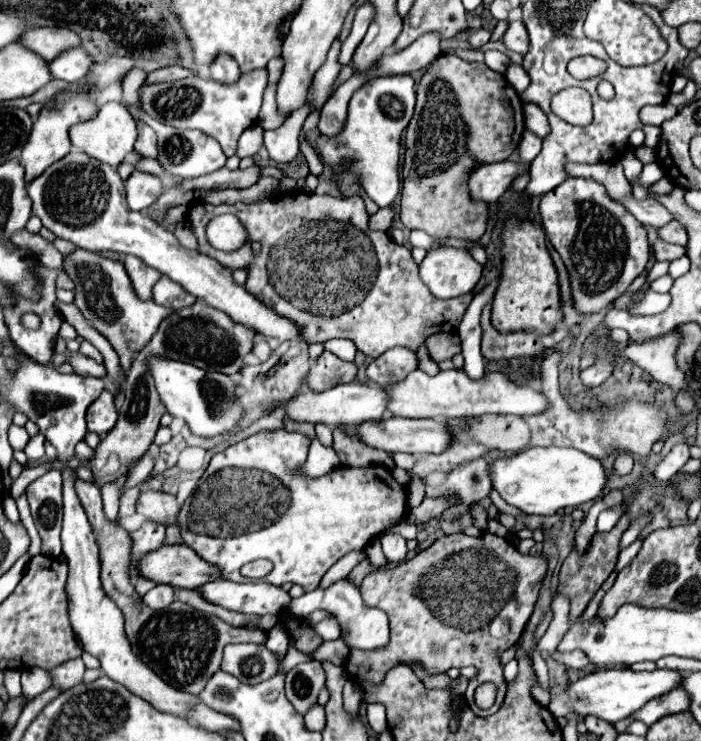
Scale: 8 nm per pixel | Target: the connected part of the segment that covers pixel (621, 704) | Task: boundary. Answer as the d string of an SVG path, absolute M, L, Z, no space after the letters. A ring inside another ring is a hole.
M632 669L594 671L594 673L580 677L560 697L552 699L548 709L554 717L564 717L568 711L576 711L578 715L594 715L604 721L616 723L636 713L636 709L642 709L648 701L664 693L670 693L674 687L680 685L680 677L682 673L672 671L672 669L654 669L654 671L640 671L640 673Z

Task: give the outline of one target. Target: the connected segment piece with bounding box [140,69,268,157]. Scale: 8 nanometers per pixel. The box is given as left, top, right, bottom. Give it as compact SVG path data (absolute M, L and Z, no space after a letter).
M256 69L252 73L244 73L236 85L220 85L212 79L188 77L174 83L160 83L140 89L140 105L142 109L166 125L178 129L198 129L214 137L226 157L235 154L240 135L254 125L258 119L258 111L262 105L262 93L266 89L266 69Z

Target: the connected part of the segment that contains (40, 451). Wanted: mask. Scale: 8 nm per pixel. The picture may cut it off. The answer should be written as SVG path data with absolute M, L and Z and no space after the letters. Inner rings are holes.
M40 433L28 441L28 445L26 445L26 449L24 449L28 461L40 461L40 459L44 457L44 441L46 441L46 439L44 439Z

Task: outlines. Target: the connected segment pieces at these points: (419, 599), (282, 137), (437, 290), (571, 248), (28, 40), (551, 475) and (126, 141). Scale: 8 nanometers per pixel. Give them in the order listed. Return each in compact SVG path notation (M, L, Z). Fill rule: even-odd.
M462 533L444 535L432 547L428 547L426 551L420 551L416 557L412 557L406 563L400 563L394 569L372 571L364 579L360 593L366 605L386 611L390 621L390 645L382 651L350 651L350 657L346 663L346 671L350 679L370 681L378 685L382 683L386 671L396 667L398 663L420 663L424 669L428 669L430 676L446 673L450 668L460 669L460 667L472 665L476 667L478 673L476 677L470 679L464 699L478 717L488 717L496 713L506 693L506 681L502 679L502 667L498 663L498 655L518 641L524 629L524 621L528 621L534 611L546 571L548 571L548 559L544 553L522 555L516 547L506 543L504 537L496 537L490 533L484 533L478 539ZM486 681L498 687L498 697L494 707L478 709L472 695L474 695L474 689Z
M306 103L304 107L300 107L298 111L292 113L292 117L288 117L288 121L274 131L266 131L264 133L264 145L270 153L270 157L274 161L294 161L296 155L300 153L298 149L298 131L304 123L304 119L310 113L310 105Z
M444 247L428 251L420 263L420 279L438 299L452 299L470 293L482 277L482 265L466 249Z
M582 177L566 179L562 185L558 185L542 197L540 215L550 243L554 245L568 269L572 301L578 313L590 315L602 311L614 299L618 299L638 275L646 271L646 265L650 261L650 245L644 225L640 225L640 221L636 221L636 217L632 217L632 213L628 213L628 209L624 209L620 201L612 201L604 185L600 185L598 181L586 181Z
M32 27L24 37L20 39L22 45L44 57L46 61L52 61L60 53L80 47L82 39L78 33L68 29L54 29L54 27Z
M530 447L508 459L498 459L490 465L492 487L502 499L528 515L554 515L564 507L580 507L602 497L608 483L600 459L576 449L562 447Z
M106 103L98 109L94 119L76 123L70 127L70 141L72 147L88 153L94 159L100 159L112 167L118 167L122 163L122 159L134 151L134 143L136 143L136 121L132 119L132 115L128 113L128 109L122 103Z

